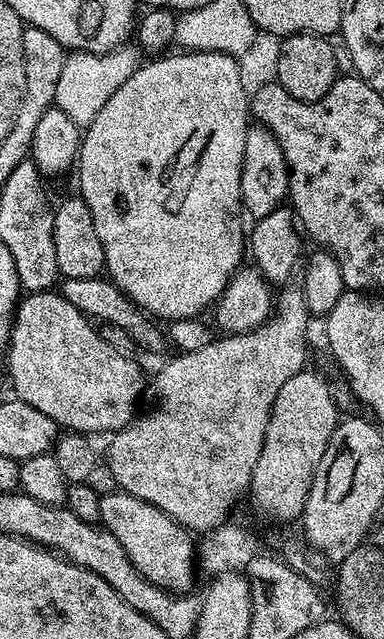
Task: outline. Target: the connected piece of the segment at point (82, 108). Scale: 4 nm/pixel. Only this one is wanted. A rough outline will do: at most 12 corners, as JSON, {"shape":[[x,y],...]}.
{"shape":[[136,44],[70,52],[56,108],[90,125],[143,64]]}

